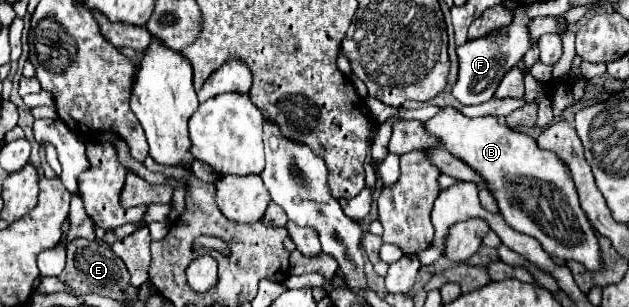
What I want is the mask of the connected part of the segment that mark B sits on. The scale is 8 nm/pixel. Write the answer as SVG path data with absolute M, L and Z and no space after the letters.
M452 106L440 108L440 112L424 122L424 126L428 134L438 138L440 148L446 148L446 152L478 170L478 176L488 184L506 224L522 234L534 236L546 254L564 262L576 260L590 268L590 272L602 272L598 236L578 204L570 170L562 164L560 156L538 148L534 138L510 128L500 118L470 118Z

